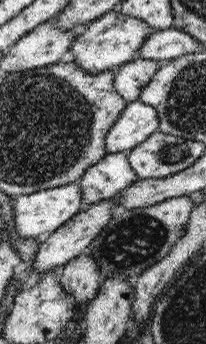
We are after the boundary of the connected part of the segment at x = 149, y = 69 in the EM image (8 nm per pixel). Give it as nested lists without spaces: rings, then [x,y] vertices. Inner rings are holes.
[[[136,58],[116,69],[116,90],[126,99],[128,104],[139,98],[140,93],[159,70],[160,64],[153,60]]]

